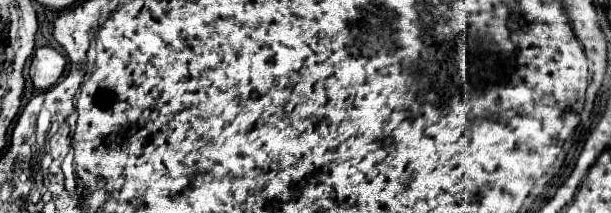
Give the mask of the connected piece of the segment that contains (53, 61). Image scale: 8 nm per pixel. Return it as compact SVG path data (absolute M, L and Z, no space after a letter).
M49 46L37 48L29 66L29 76L37 90L47 90L57 84L65 70L65 58Z

